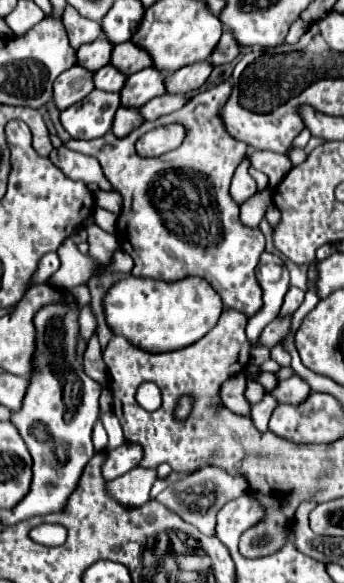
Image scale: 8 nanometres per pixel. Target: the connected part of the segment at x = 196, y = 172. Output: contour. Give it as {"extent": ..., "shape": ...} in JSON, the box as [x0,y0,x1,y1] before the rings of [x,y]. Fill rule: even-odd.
{"extent":[65,81,265,315],"shape":[[[223,81],[207,91],[197,93],[183,109],[169,113],[157,121],[145,121],[139,129],[135,129],[131,135],[119,139],[111,131],[99,139],[91,141],[75,141],[71,139],[65,143],[65,147],[91,155],[101,163],[103,175],[113,185],[115,191],[123,195],[123,209],[117,219],[117,237],[121,243],[121,249],[129,253],[135,261],[133,275],[135,277],[151,277],[161,279],[167,283],[181,281],[189,275],[205,279],[223,299],[225,307],[243,311],[245,315],[255,315],[261,309],[261,287],[255,279],[255,267],[259,263],[261,253],[265,251],[265,237],[259,229],[249,229],[239,221],[239,205],[229,195],[229,183],[231,177],[241,163],[247,145],[233,139],[223,125],[223,119],[219,115],[221,107],[227,103],[231,95],[231,81]],[[169,123],[179,123],[185,127],[187,135],[183,143],[155,159],[141,159],[135,153],[135,141],[149,131],[149,127],[161,127]]]}

